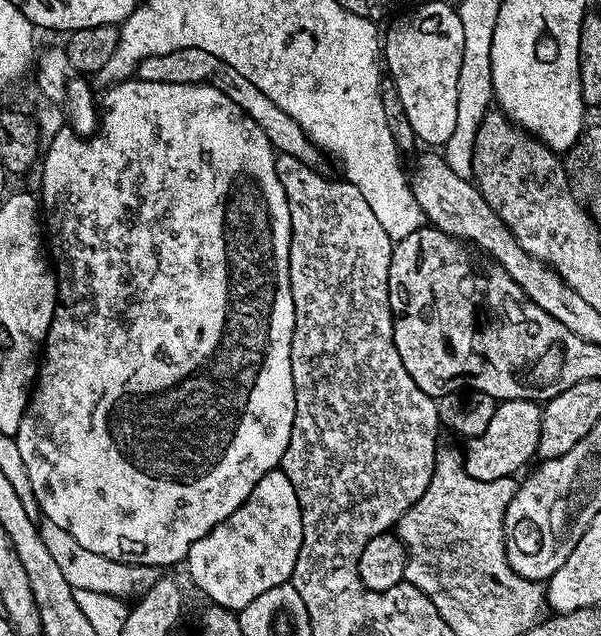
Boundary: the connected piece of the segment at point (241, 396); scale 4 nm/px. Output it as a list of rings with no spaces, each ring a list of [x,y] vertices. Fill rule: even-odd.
[[[129,79],[118,81],[107,90],[108,93],[102,97],[102,112],[100,113],[100,124],[95,133],[90,137],[79,137],[70,127],[60,129],[51,134],[46,152],[42,157],[44,170],[40,173],[40,189],[42,194],[42,209],[46,214],[46,233],[50,238],[50,261],[54,266],[56,275],[56,300],[58,302],[52,322],[48,328],[48,334],[44,340],[42,360],[38,365],[38,376],[34,382],[34,388],[30,394],[28,409],[24,412],[25,424],[18,427],[16,442],[18,452],[22,455],[22,463],[26,463],[26,475],[30,475],[30,487],[34,487],[36,502],[40,504],[40,512],[50,523],[62,527],[62,531],[70,531],[86,551],[94,551],[94,555],[106,555],[106,559],[114,559],[131,565],[176,565],[185,560],[194,543],[202,539],[202,535],[209,533],[218,523],[222,523],[254,491],[258,479],[266,475],[271,469],[277,468],[280,460],[284,458],[286,447],[290,443],[290,435],[294,427],[294,411],[296,410],[296,395],[294,379],[292,378],[292,332],[296,326],[296,312],[294,311],[292,292],[290,291],[290,263],[292,243],[292,224],[290,223],[289,203],[286,199],[284,185],[276,174],[277,152],[273,149],[270,139],[266,139],[266,131],[250,119],[238,107],[238,103],[230,103],[222,91],[218,91],[209,85],[191,85],[190,83],[150,83],[149,81],[138,81]],[[148,105],[152,111],[162,115],[176,115],[176,123],[180,121],[180,129],[148,129]]]

